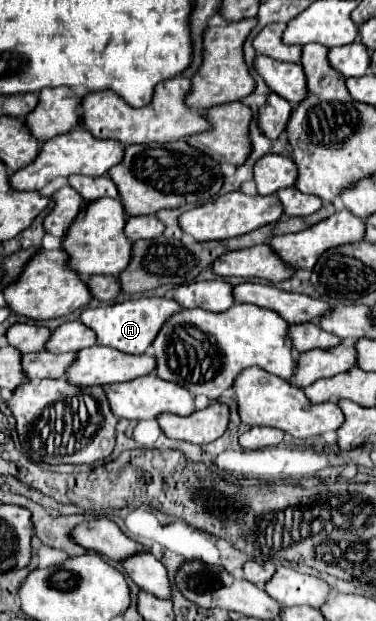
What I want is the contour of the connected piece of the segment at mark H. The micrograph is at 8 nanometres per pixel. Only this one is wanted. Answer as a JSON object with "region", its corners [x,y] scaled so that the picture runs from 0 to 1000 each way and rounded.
{"region":[[[372,478],[372,481],[335,481],[324,488],[303,488],[287,494],[261,498],[223,498],[213,517],[250,530],[261,543],[261,556],[293,556],[324,568],[388,568],[394,559],[410,549],[410,539],[420,539],[420,530],[431,530],[436,517],[447,517],[463,504],[479,504],[484,494],[463,481],[436,478]]]}

